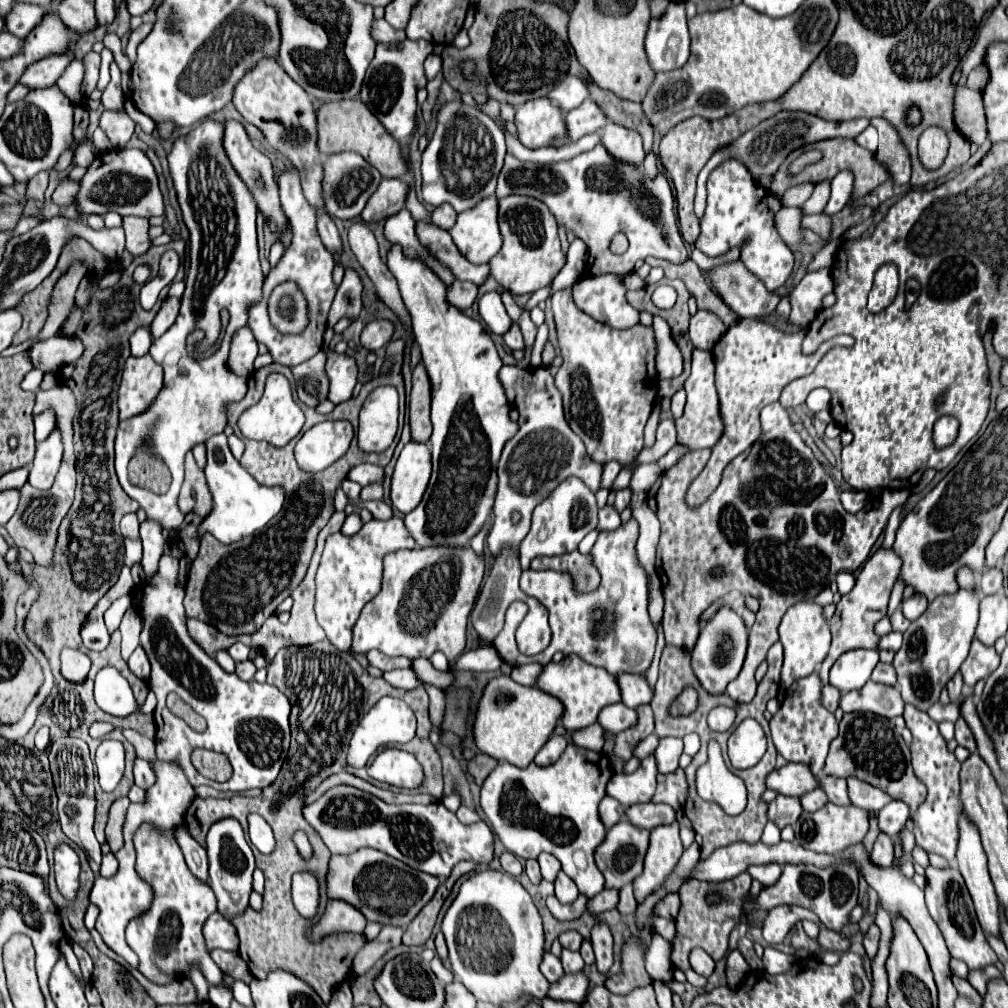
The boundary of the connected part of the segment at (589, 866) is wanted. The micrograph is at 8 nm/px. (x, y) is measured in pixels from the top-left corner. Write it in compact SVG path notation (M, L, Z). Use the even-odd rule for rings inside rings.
M570 743L552 767L536 767L536 763L530 763L526 769L520 769L502 761L484 781L480 805L508 851L522 859L536 859L542 851L552 853L562 863L564 873L576 883L578 891L592 899L604 889L604 877L594 863L594 851L606 839L598 805L606 795L610 777L608 757Z

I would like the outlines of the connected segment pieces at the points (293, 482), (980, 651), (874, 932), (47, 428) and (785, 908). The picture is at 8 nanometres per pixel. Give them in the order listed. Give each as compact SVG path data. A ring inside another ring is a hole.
M354 437L348 453L340 461L312 475L304 473L294 461L296 441L298 439L292 439L280 449L260 441L244 441L246 451L240 459L240 465L258 483L280 485L286 491L286 501L280 515L276 515L266 527L234 545L224 545L212 539L212 535L202 539L186 585L184 607L188 617L196 617L218 629L224 629L224 615L272 615L284 597L288 597L304 579L316 547L318 531L334 513L334 491L340 481L346 479L350 467L360 463L376 463L386 467L396 447L396 443L392 443L382 453L366 453L358 447L358 439Z
M974 639L970 647L970 655L960 667L964 685L972 689L980 679L988 679L988 675L996 671L998 665L1000 665L1000 655L996 655L994 647L984 647L980 641Z
M874 925L868 929L868 933L864 935L864 947L866 947L866 955L874 957L878 951L878 939L880 939L880 929L874 929Z
M48 407L42 413L34 415L34 425L36 425L36 441L46 439L54 427L54 411Z
M780 905L770 909L770 915L764 921L764 939L770 945L782 943L788 931L794 927L794 923L803 920L817 919L814 912L797 905Z

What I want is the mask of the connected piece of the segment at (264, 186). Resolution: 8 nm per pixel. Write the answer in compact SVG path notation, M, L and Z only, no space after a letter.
M226 121L226 131L224 131L224 147L228 151L228 157L232 159L232 165L236 167L236 171L240 171L240 177L248 183L256 203L258 203L258 209L264 213L264 217L268 219L268 225L272 231L284 231L288 219L286 215L282 213L282 207L280 207L280 199L278 199L278 183L274 181L274 173L272 173L272 165L270 165L270 159L258 151L252 141L248 139L242 123L238 121Z

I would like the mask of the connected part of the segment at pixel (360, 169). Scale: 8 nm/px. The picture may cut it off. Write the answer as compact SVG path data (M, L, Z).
M336 153L324 163L324 199L328 213L338 219L354 219L362 213L368 199L380 185L382 175L358 153Z

